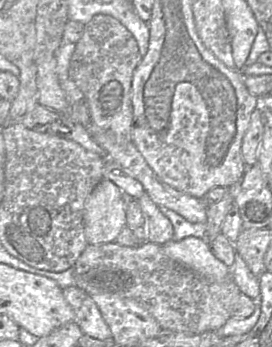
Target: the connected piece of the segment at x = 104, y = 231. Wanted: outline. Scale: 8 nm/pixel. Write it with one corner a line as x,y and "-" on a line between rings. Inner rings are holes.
103,178
89,195
84,208
84,233
88,244
114,242
126,227
126,196

